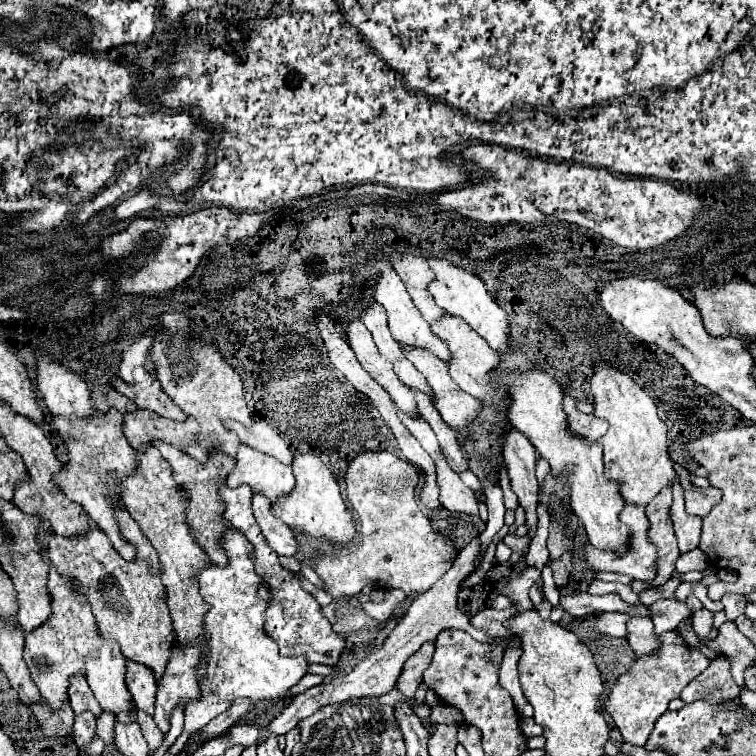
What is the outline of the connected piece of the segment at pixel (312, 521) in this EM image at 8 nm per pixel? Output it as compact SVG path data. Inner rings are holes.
M313 452L309 454L297 454L293 460L293 474L297 478L297 484L291 492L291 496L283 496L283 500L271 504L271 514L279 520L283 520L287 526L301 530L303 534L317 536L317 538L327 538L333 544L345 546L349 540L355 536L355 522L353 514L347 510L339 484L329 472L329 468L321 462L321 458Z

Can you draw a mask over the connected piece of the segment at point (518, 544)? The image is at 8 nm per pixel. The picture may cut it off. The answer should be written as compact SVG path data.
M507 534L505 538L503 538L503 542L513 550L513 552L519 552L519 554L523 554L523 550L529 546L529 542L531 542L531 538L529 538L529 534L527 536L517 536L517 534Z

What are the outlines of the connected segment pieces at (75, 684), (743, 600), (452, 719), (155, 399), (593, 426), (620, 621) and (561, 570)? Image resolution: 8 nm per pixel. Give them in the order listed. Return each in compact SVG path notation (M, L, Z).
M75 674L71 676L71 688L69 688L69 698L71 698L71 706L75 710L75 714L83 712L83 710L91 710L93 716L99 716L101 714L101 708L99 708L99 702L95 700L85 676L81 674Z
M725 594L723 596L723 610L725 610L725 616L727 620L735 620L737 616L741 616L745 612L745 606L747 606L747 596L739 596L739 594Z
M440 702L431 708L430 720L432 722L447 725L464 723L464 716L459 710L443 704L443 702Z
M157 378L153 380L153 384L127 384L127 386L129 388L125 388L123 394L129 396L139 408L149 408L165 418L185 420L183 410L179 406L175 406L175 402L163 392Z
M565 392L563 410L565 410L565 414L569 418L569 426L575 434L581 434L589 440L599 440L603 436L603 432L607 432L607 422L599 420L597 416L579 412L577 410L577 400L569 392Z
M603 612L597 616L597 624L595 624L595 632L599 634L607 634L607 636L625 636L625 622L627 622L627 614L621 612Z
M565 554L561 560L557 562L547 562L553 568L553 576L555 576L555 584L557 586L565 586L569 580L569 570L571 570L571 554Z

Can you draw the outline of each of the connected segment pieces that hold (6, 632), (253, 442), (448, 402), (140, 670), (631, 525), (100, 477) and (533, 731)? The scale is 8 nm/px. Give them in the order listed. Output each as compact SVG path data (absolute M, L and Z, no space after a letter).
M1 620L1 668L7 674L11 686L17 690L21 702L31 704L41 700L41 696L23 660L23 644L25 644L23 628L9 626L5 620Z
M227 420L227 430L235 432L243 444L247 444L259 452L271 454L285 464L291 464L291 460L293 460L293 452L287 448L287 444L279 436L279 432L273 430L265 420L255 420L249 426L239 424L235 420Z
M403 348L403 354L411 364L425 376L427 384L435 394L435 408L441 418L459 432L471 424L471 420L479 414L479 400L471 394L463 392L447 374L447 364L437 356L431 356L425 348Z
M125 660L127 674L125 684L129 694L133 696L139 710L145 710L147 714L153 714L155 704L155 674L145 664L135 664L131 660Z
M625 502L623 506L623 512L619 514L619 522L625 524L629 528L629 548L625 552L607 552L607 550L601 550L601 548L593 548L593 544L585 542L585 548L583 548L583 558L585 558L585 564L589 570L595 570L595 572L617 572L617 574L627 574L635 580L643 580L643 582L651 582L655 578L655 546L647 542L647 528L649 528L649 522L647 522L647 516L645 516L645 510L639 508L637 504L631 504L631 502Z
M111 408L111 412L95 412L93 416L83 418L83 420L79 420L77 416L51 416L51 424L57 430L59 438L63 440L63 444L67 448L67 456L69 456L69 460L53 476L53 480L61 486L61 492L69 500L81 504L87 510L87 514L95 522L95 526L99 526L111 538L111 544L115 546L115 550L125 560L133 560L135 548L123 540L123 536L117 528L117 520L113 518L113 504L109 500L109 492L119 494L121 490L113 480L109 480L105 476L109 470L117 470L121 474L133 474L135 464L137 464L135 452L121 432L123 414L115 412L115 408Z
M532 717L523 718L519 722L519 729L527 737L543 735L543 729L535 723Z

